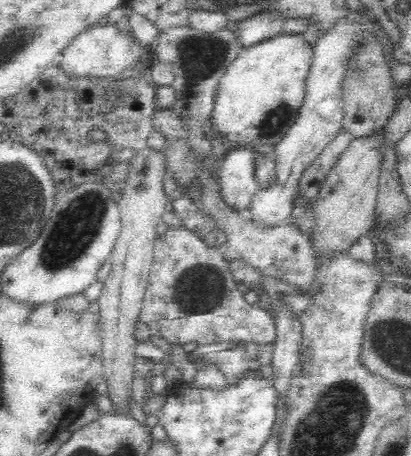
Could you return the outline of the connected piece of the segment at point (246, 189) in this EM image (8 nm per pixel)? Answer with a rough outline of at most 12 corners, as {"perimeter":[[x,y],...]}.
{"perimeter":[[230,148],[218,182],[230,211],[248,209],[259,189],[253,150]]}

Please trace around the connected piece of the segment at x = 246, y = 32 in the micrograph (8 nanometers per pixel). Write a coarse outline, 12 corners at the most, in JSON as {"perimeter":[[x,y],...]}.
{"perimeter":[[274,13],[239,21],[234,34],[249,47],[280,34],[284,21]]}

